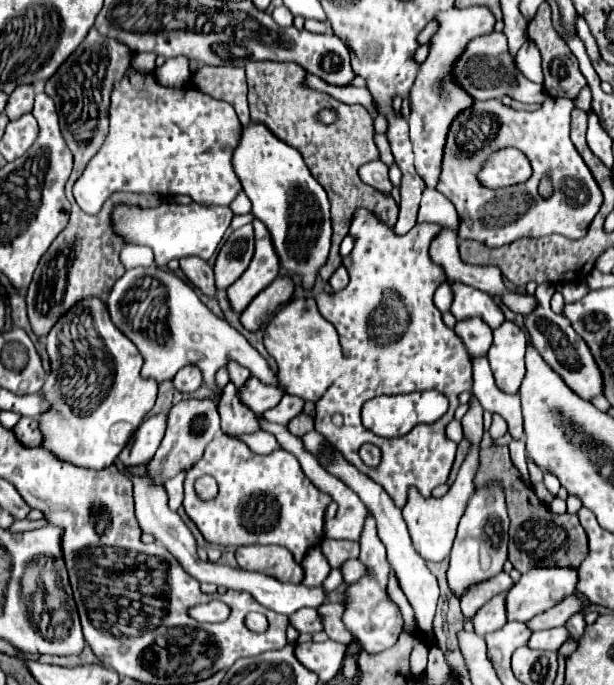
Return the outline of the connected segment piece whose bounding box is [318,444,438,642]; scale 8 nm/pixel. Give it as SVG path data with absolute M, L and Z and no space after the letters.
M328 444L328 448L324 448L318 456L320 460L320 466L326 468L326 472L330 472L332 476L336 476L338 480L342 480L348 488L354 488L354 492L360 496L360 500L368 506L368 510L372 512L372 516L376 518L376 524L378 524L378 536L380 540L384 542L386 550L388 550L388 562L392 566L392 570L396 572L398 580L400 580L400 586L402 586L402 592L406 594L408 602L412 604L414 608L414 614L416 614L416 624L418 628L424 632L426 640L434 640L434 628L432 628L432 620L434 620L434 612L436 612L436 602L438 602L438 582L436 582L436 576L428 570L426 562L418 556L418 552L414 550L412 546L412 540L410 540L410 534L408 534L408 528L406 528L406 522L400 514L400 508L390 500L390 496L386 494L386 490L376 484L372 478L368 478L366 474L362 474L354 464L350 464L342 452L338 452L336 448L332 448L332 444Z

